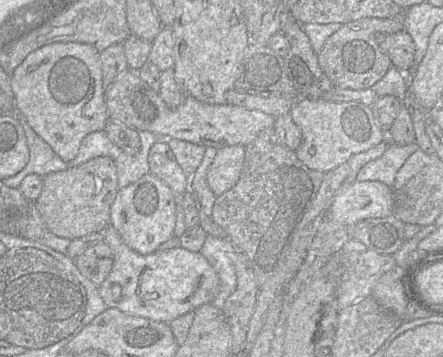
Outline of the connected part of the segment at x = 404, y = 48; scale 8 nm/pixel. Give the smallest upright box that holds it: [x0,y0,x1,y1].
[376,31,415,72]

